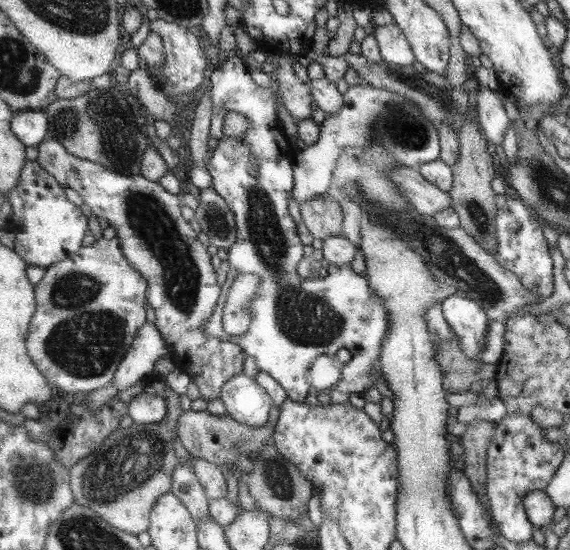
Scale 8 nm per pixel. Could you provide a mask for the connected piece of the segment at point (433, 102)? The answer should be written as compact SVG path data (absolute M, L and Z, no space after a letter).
M345 52L342 56L347 66L353 68L360 79L365 79L365 82L375 88L385 88L389 92L403 96L405 100L411 100L435 126L437 123L445 123L457 133L466 120L466 114L470 108L466 102L465 94L461 89L452 87L442 75L425 70L418 72L411 65L400 67L393 63L384 62L382 59L379 62L367 62L362 55L355 56L349 52Z

